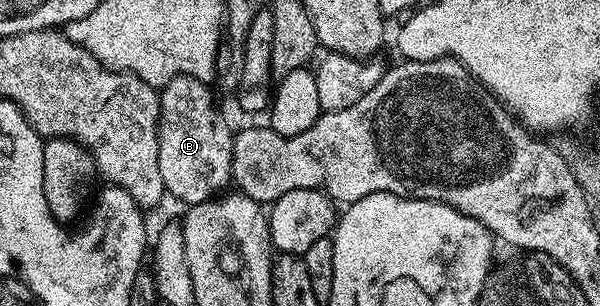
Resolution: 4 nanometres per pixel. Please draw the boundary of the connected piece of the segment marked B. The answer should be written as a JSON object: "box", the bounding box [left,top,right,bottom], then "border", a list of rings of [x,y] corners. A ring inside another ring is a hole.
{"box":[158,76,234,207],"border":[[[181,76],[176,78],[172,82],[165,84],[159,91],[160,95],[160,139],[158,140],[158,168],[162,171],[162,184],[164,185],[165,191],[169,195],[172,194],[177,198],[178,201],[184,202],[185,207],[197,206],[199,202],[209,202],[211,198],[217,197],[225,189],[224,185],[231,183],[232,179],[232,142],[234,137],[234,130],[227,126],[226,123],[220,119],[218,111],[212,107],[212,94],[208,91],[209,83],[207,81],[190,78],[187,76]]]}

